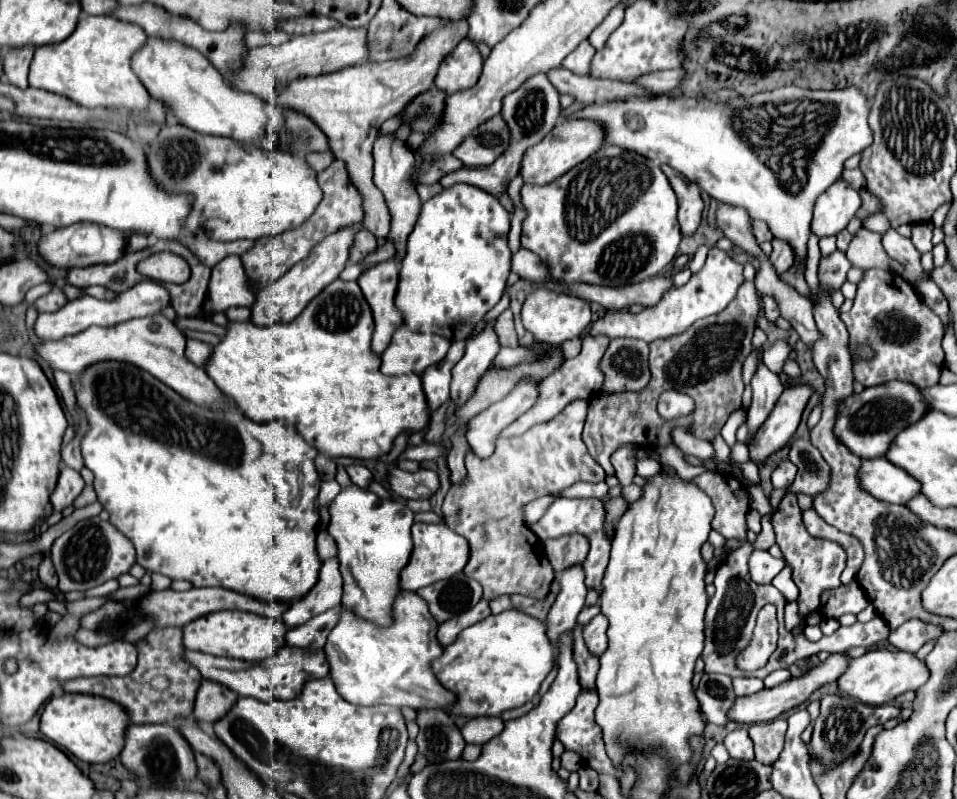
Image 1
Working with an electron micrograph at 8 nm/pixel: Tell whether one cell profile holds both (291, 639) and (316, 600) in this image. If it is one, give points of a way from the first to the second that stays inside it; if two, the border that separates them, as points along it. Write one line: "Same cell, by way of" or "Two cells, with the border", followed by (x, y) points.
Two cells, with the border (288, 628), (304, 625), (304, 622), (308, 622), (314, 616), (326, 613), (332, 608), (341, 607)

